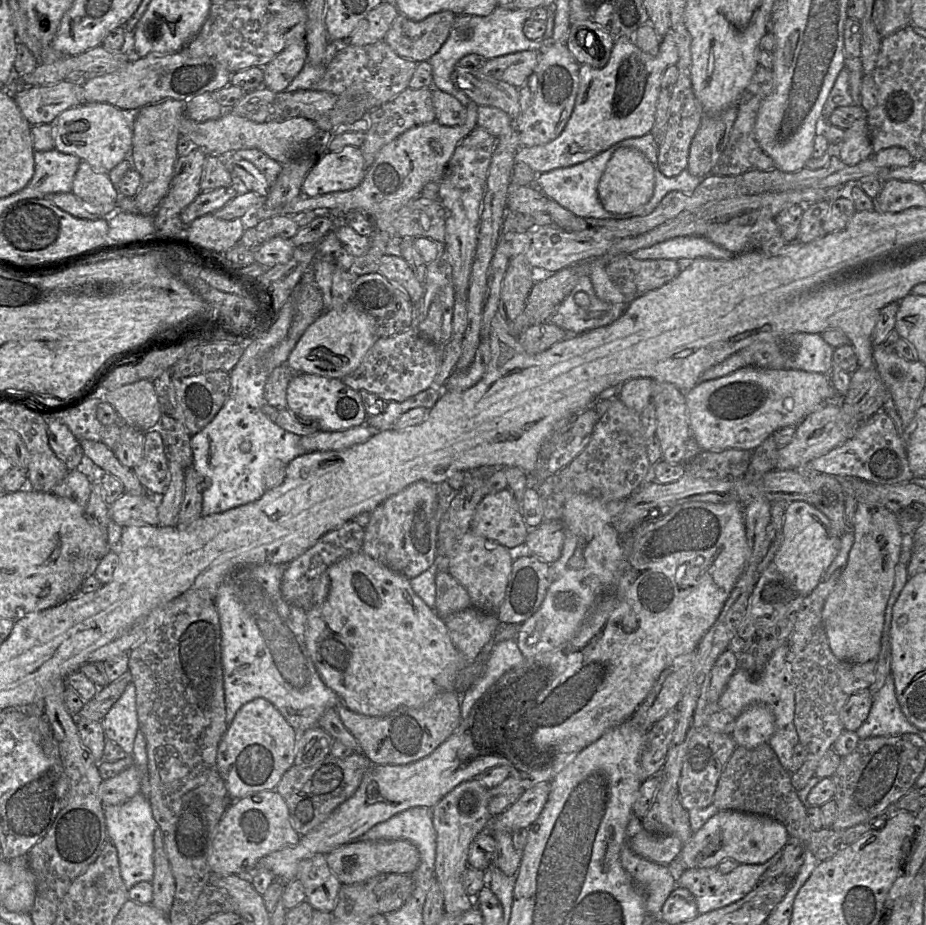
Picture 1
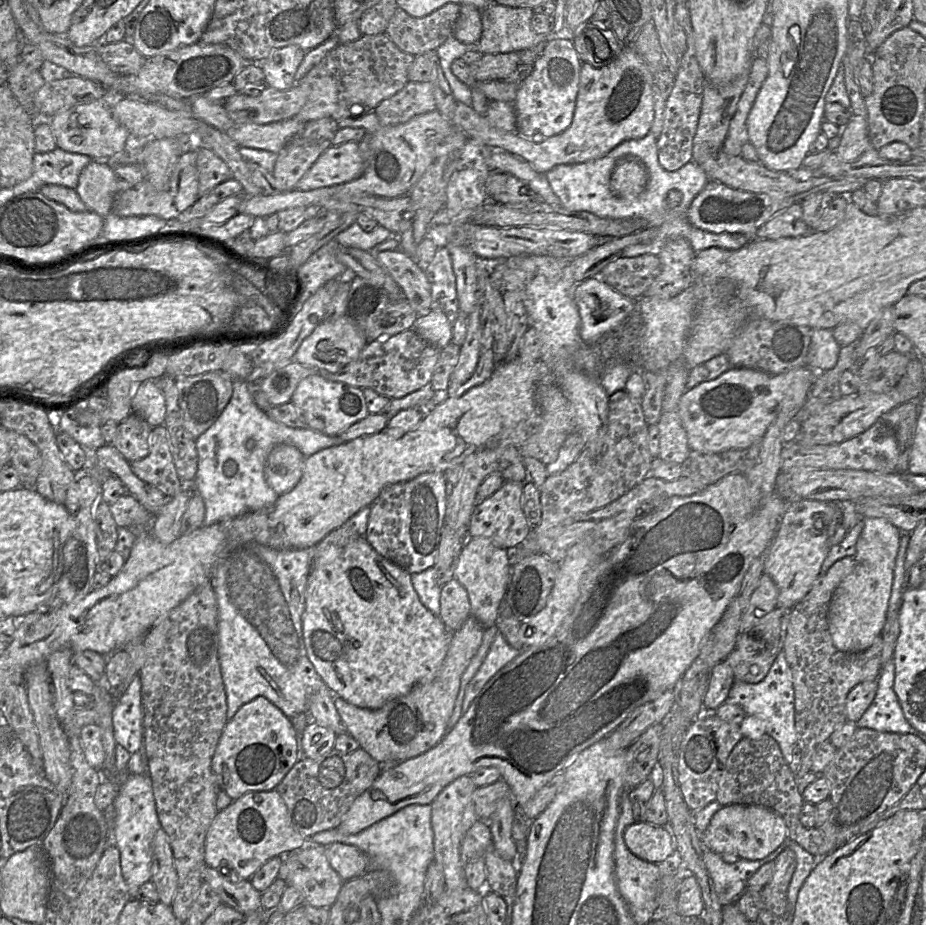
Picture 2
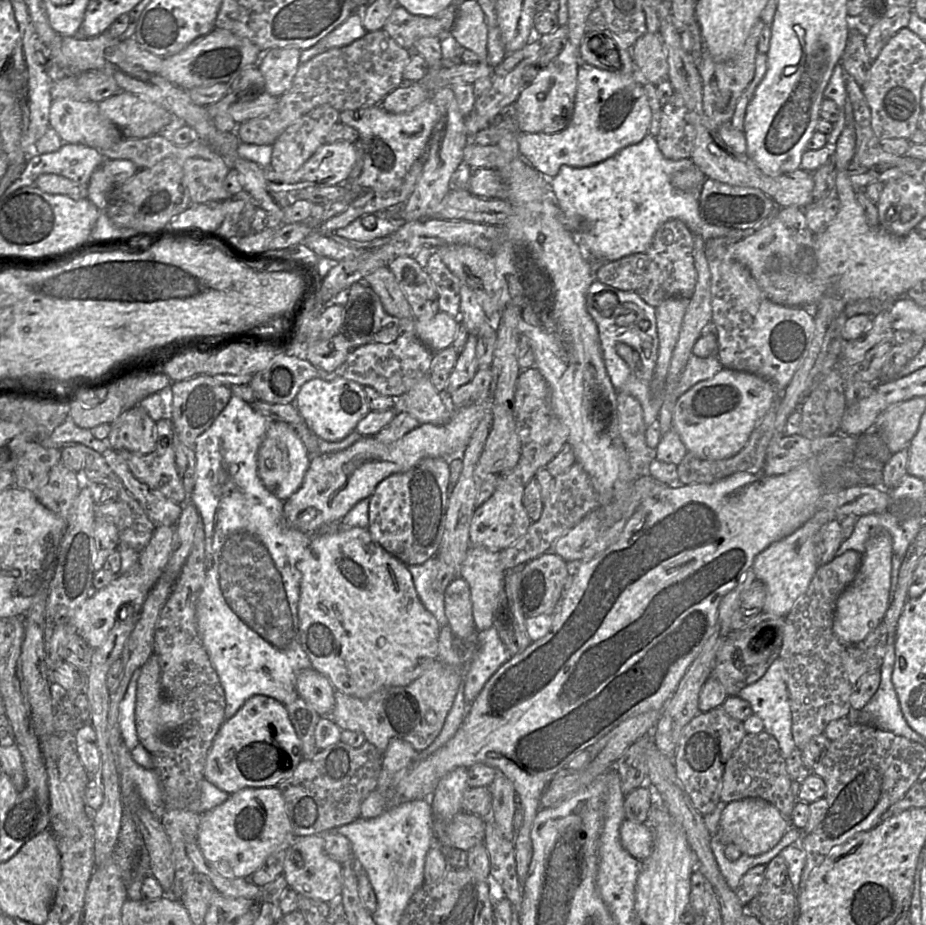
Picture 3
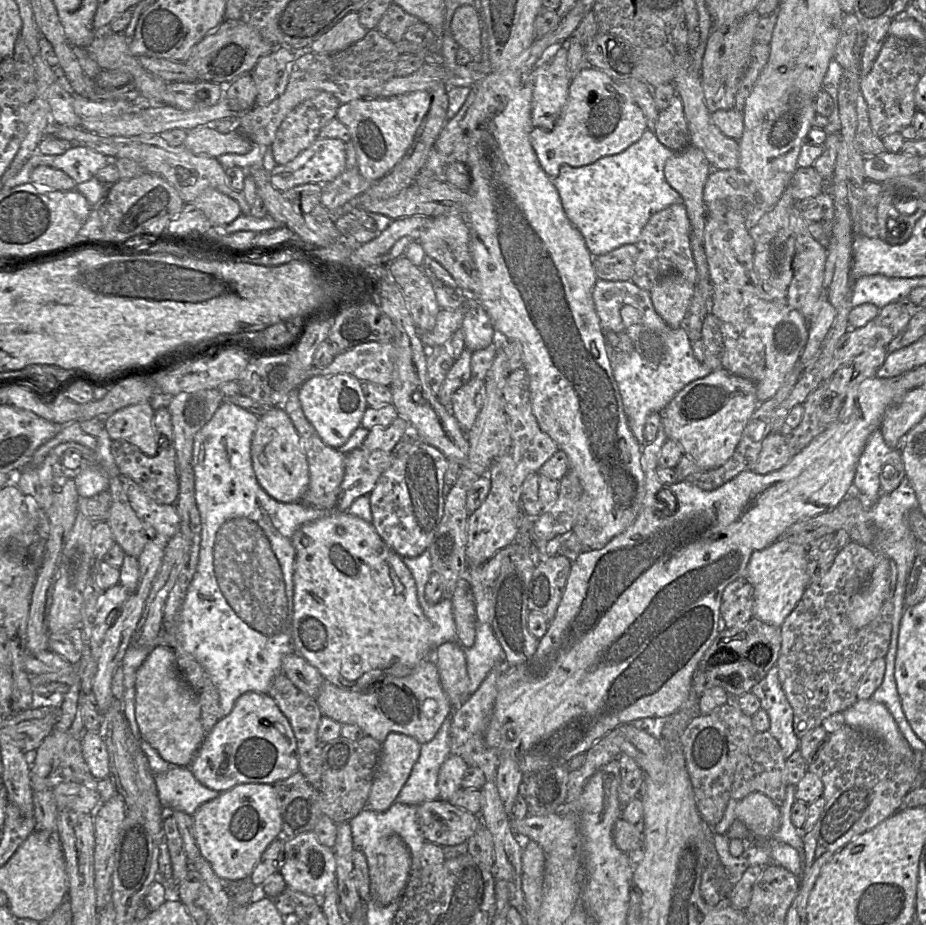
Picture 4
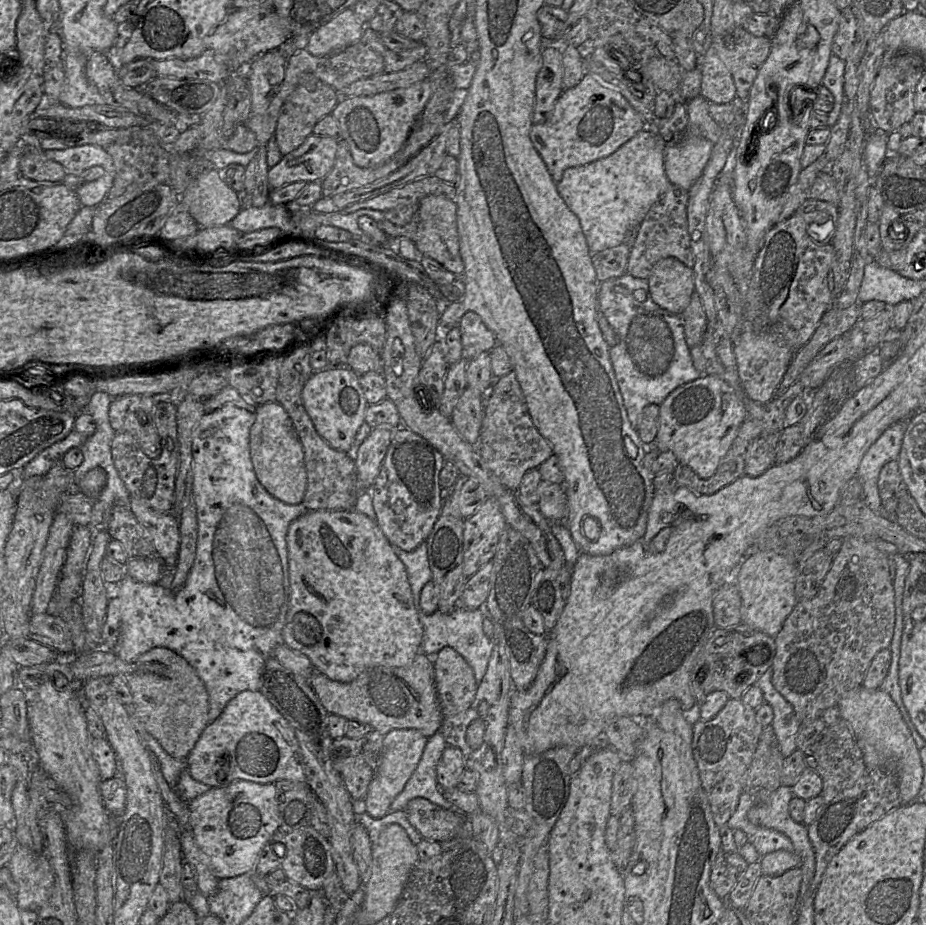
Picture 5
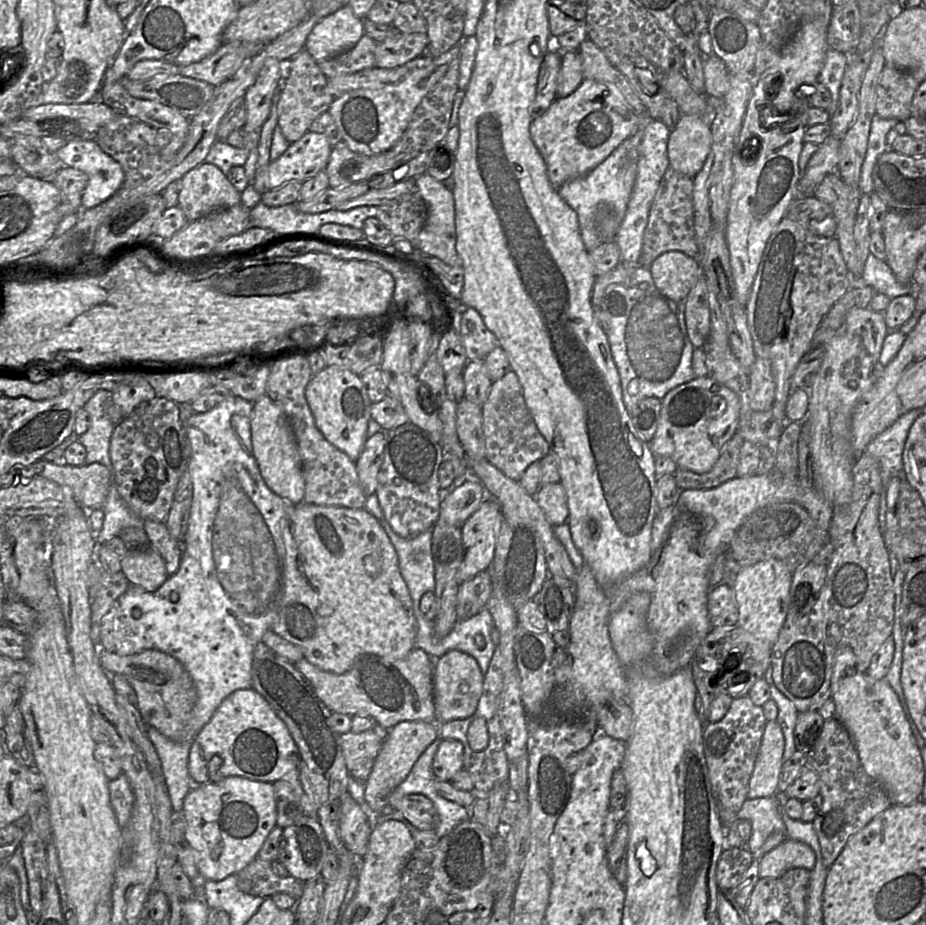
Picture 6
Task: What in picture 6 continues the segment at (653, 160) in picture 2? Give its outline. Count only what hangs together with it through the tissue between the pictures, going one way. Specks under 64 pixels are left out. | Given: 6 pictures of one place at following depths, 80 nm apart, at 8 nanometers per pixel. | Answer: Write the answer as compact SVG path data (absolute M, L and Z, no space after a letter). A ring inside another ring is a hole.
M643 128L636 130L633 135L624 140L594 169L585 175L568 180L557 189L560 197L577 214L581 238L588 252L594 250L603 243L601 237L597 233L595 224L595 216L600 204L608 204L619 215L621 220L624 219L636 180L640 144L643 135Z

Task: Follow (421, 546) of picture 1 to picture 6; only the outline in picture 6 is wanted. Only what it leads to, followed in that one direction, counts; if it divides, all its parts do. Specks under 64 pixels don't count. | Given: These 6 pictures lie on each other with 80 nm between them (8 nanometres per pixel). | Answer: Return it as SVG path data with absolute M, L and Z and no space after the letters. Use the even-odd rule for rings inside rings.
M408 422L384 431L384 459L377 476L377 496L385 520L404 539L412 539L431 529L439 519L438 469L444 460L442 446L418 426Z

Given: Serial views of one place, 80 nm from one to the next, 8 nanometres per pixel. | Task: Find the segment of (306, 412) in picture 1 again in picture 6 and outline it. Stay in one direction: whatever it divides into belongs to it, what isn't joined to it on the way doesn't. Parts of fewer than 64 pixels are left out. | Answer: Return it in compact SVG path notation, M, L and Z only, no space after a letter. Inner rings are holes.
M326 366L312 376L305 390L305 398L316 427L324 438L355 462L368 438L372 404L360 376L338 366Z

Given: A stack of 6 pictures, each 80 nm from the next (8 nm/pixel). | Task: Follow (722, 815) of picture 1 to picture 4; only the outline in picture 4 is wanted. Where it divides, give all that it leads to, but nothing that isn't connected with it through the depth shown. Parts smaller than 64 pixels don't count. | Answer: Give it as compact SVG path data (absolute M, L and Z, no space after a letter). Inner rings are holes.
M752 792L737 801L735 815L756 840L770 839L781 823L779 807L761 792Z

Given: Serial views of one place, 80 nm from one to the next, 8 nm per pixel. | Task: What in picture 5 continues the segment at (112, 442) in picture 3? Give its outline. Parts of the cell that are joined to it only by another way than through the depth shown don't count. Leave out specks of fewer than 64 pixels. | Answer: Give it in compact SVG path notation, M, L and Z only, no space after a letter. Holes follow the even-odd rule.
M122 396L113 398L109 408L109 422L113 430L116 433L132 435L144 454L151 459L161 455L161 439L154 426L154 409L159 402L159 397L167 396Z

